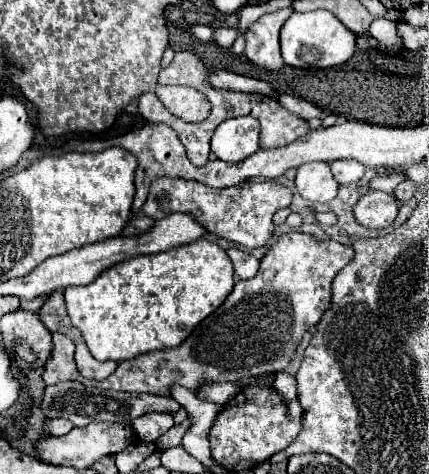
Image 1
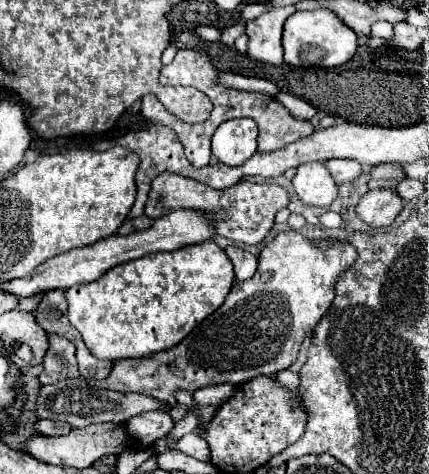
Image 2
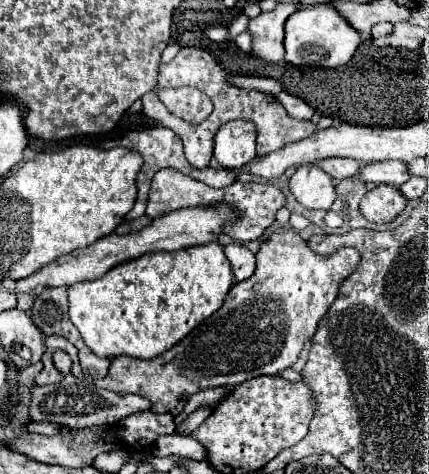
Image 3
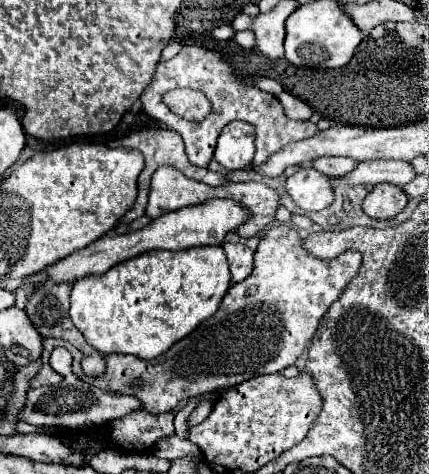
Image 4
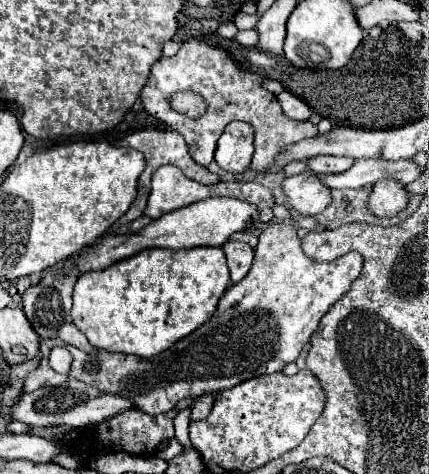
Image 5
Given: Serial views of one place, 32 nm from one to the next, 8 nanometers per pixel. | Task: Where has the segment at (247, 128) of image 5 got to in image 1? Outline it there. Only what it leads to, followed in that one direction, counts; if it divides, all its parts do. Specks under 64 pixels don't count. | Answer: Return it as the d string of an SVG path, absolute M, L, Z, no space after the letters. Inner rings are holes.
M228 118L214 130L212 152L224 162L240 162L260 148L258 136L260 124L256 118Z

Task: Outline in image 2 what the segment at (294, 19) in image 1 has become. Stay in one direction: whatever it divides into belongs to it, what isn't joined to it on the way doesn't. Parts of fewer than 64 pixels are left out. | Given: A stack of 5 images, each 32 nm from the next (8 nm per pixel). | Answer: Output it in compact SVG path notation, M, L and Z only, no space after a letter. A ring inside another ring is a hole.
M314 10L314 12L296 12L292 14L282 32L282 48L284 48L284 62L292 66L318 66L318 68L334 68L346 64L356 48L358 36L334 14L328 10Z

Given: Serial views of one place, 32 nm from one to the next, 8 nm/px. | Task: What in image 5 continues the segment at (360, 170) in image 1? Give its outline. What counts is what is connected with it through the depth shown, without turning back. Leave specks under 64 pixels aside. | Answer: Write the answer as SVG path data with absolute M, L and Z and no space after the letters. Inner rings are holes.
M316 156L308 160L308 168L318 174L340 174L340 172L350 170L352 164L354 160L344 158L344 156Z

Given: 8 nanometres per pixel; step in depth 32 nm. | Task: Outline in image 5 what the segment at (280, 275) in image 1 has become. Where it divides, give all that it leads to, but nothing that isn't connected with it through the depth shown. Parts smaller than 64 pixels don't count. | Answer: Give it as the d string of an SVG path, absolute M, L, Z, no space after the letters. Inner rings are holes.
M272 222L260 234L260 242L258 242L256 254L254 254L254 264L252 264L252 270L248 272L248 276L244 280L240 280L238 284L232 284L226 290L226 294L222 296L222 300L218 304L218 312L208 322L204 322L198 330L194 330L190 336L176 342L170 348L170 352L154 356L152 362L140 360L138 356L116 356L112 352L96 352L96 358L100 360L100 370L96 374L88 374L88 372L84 372L84 362L90 358L90 354L84 354L82 350L78 350L70 344L64 344L62 340L48 338L40 346L42 362L40 362L38 370L30 372L28 378L24 380L24 392L32 392L32 390L42 388L42 386L64 384L64 380L68 378L64 374L54 372L48 364L48 356L50 356L50 350L54 346L66 346L72 352L74 362L72 362L70 374L74 378L78 378L86 384L92 384L92 386L100 388L102 392L128 396L130 400L136 400L136 406L142 412L148 412L152 416L172 410L182 398L198 398L198 396L208 394L208 392L218 394L220 390L232 388L232 386L236 386L244 380L250 380L254 376L280 372L286 364L296 362L304 344L314 334L320 318L328 312L328 308L336 300L340 300L340 296L344 296L344 292L348 292L352 280L356 280L356 276L360 274L360 268L362 268L362 256L358 252L348 252L348 254L344 254L332 262L316 262L316 260L308 258L302 252L296 228L292 224L286 224L286 222Z

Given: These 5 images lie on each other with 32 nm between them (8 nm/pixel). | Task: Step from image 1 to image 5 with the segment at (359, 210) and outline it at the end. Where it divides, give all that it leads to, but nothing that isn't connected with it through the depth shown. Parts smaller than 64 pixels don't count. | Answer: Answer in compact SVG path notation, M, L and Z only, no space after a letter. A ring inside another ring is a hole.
M380 180L374 184L366 208L380 218L396 216L402 212L408 204L408 192L404 192L404 186L396 180Z

